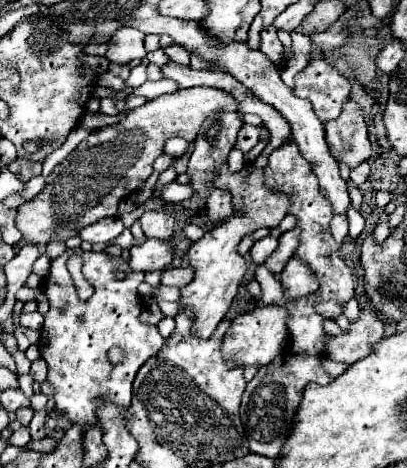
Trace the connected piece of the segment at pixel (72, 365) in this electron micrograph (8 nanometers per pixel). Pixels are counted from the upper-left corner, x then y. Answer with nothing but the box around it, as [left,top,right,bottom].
[37,249,165,431]

